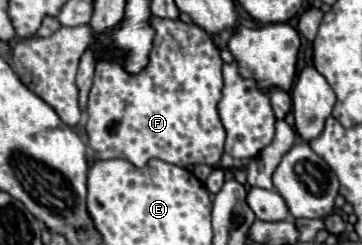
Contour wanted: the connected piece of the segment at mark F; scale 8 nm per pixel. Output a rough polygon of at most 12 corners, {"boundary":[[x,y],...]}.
{"boundary":[[152,18],[148,66],[98,60],[94,160],[218,166],[222,58]]}

